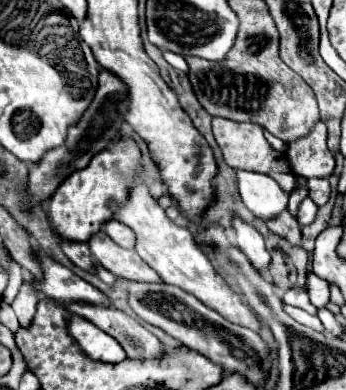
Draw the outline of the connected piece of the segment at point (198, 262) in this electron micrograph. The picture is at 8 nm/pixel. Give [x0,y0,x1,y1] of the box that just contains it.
[115,182,261,332]

